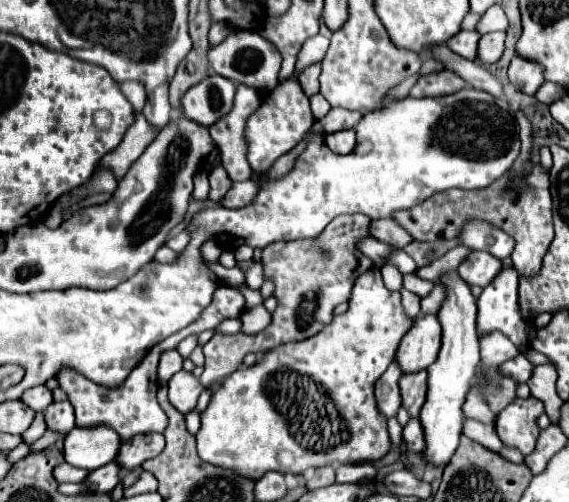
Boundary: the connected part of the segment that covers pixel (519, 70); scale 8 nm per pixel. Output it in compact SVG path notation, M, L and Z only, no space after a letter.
M514 56L508 66L508 80L514 82L518 86L518 90L522 90L524 94L534 96L534 92L544 82L544 76L542 76L542 68L538 64Z

